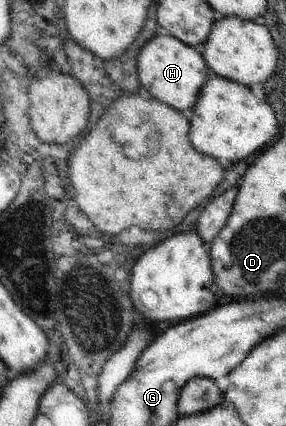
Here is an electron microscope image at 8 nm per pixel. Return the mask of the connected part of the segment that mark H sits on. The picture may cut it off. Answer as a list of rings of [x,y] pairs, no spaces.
[[[168,33],[152,38],[146,48],[142,48],[138,56],[138,74],[141,85],[152,97],[183,114],[188,114],[194,108],[202,89],[212,75],[202,56],[201,48],[188,46]]]

